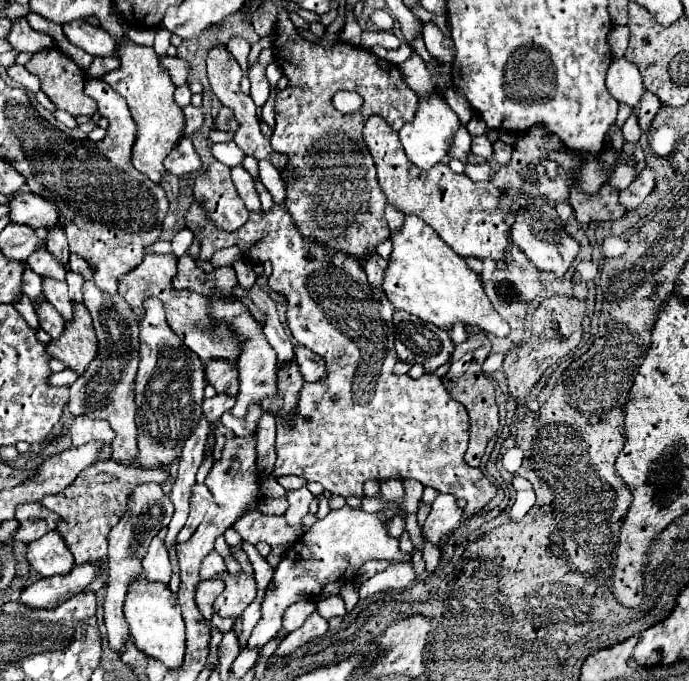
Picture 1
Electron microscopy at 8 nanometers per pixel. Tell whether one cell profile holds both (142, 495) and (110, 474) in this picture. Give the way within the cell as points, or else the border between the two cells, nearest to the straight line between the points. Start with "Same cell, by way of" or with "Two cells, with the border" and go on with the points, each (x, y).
Two cells, with the border (107, 537), (110, 529), (123, 516), (124, 509), (127, 507), (128, 493), (131, 493), (137, 484), (147, 482), (162, 484)

